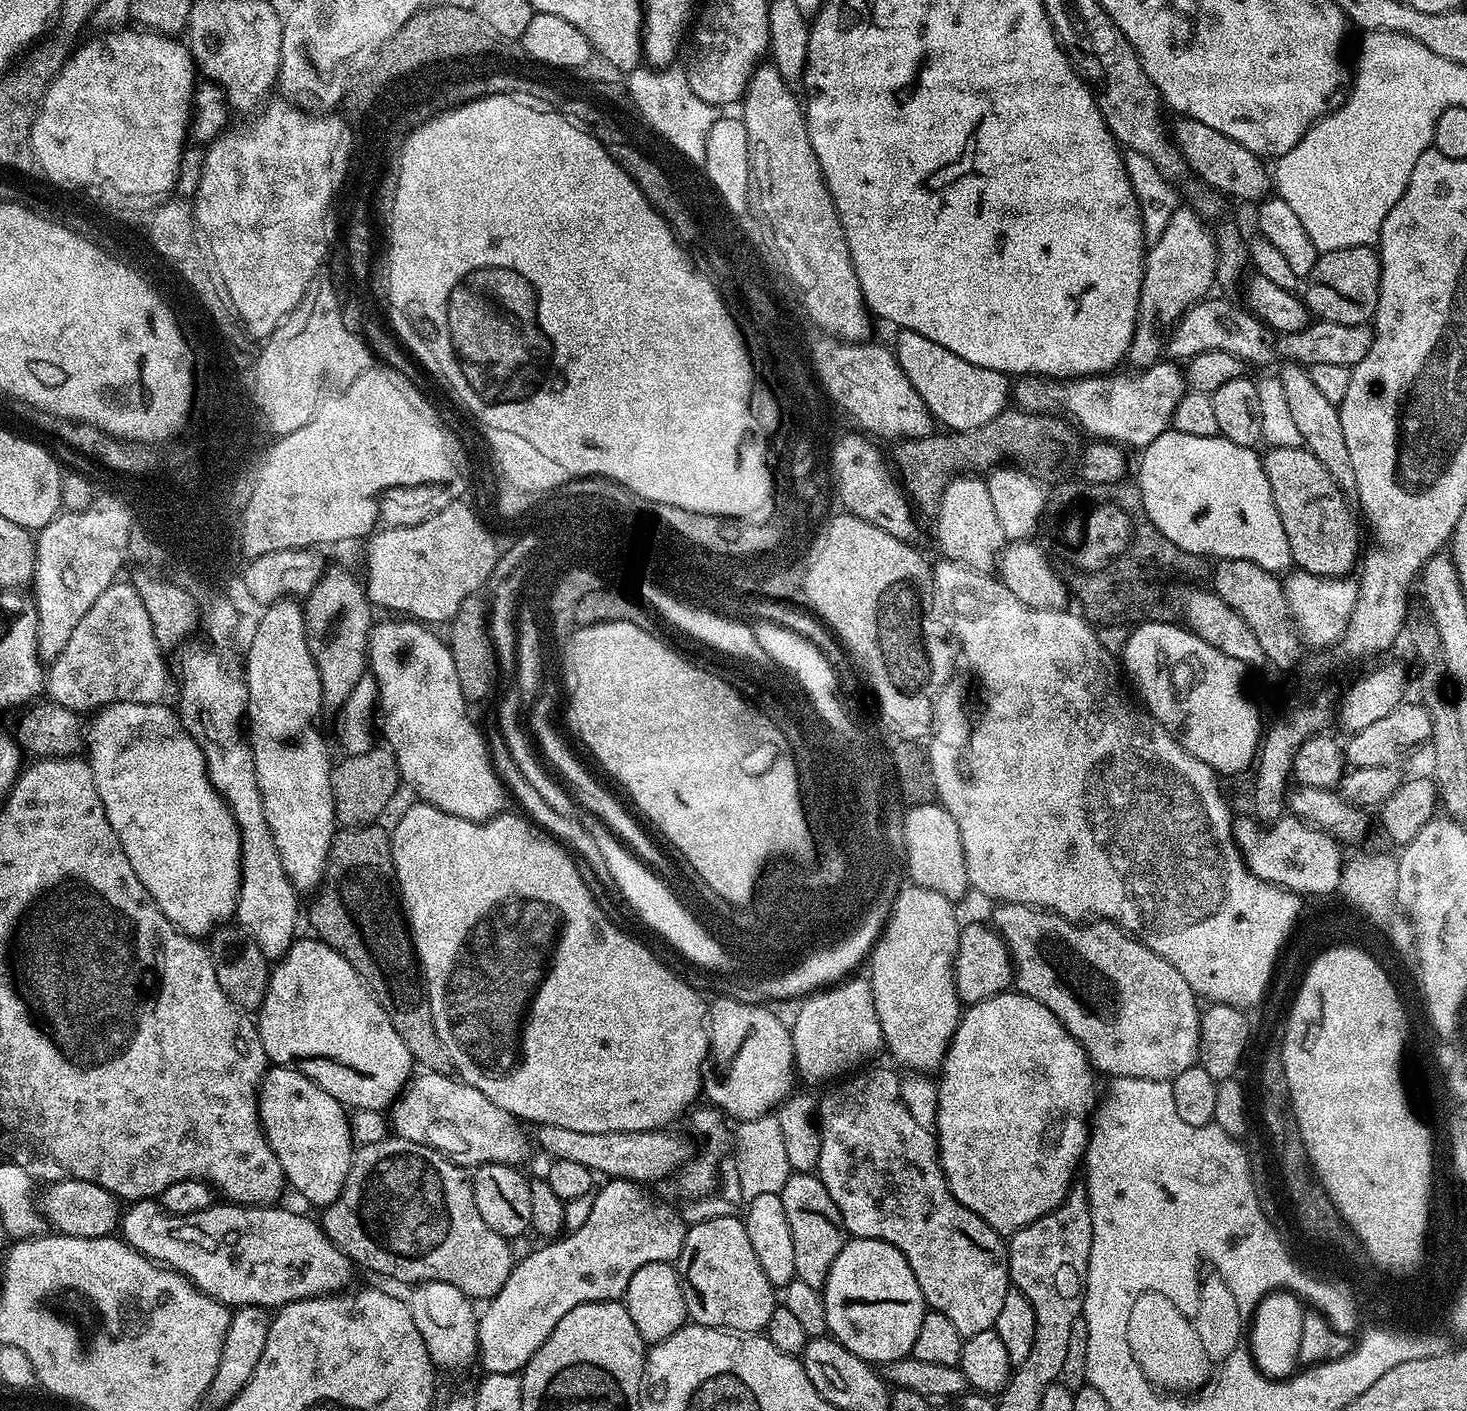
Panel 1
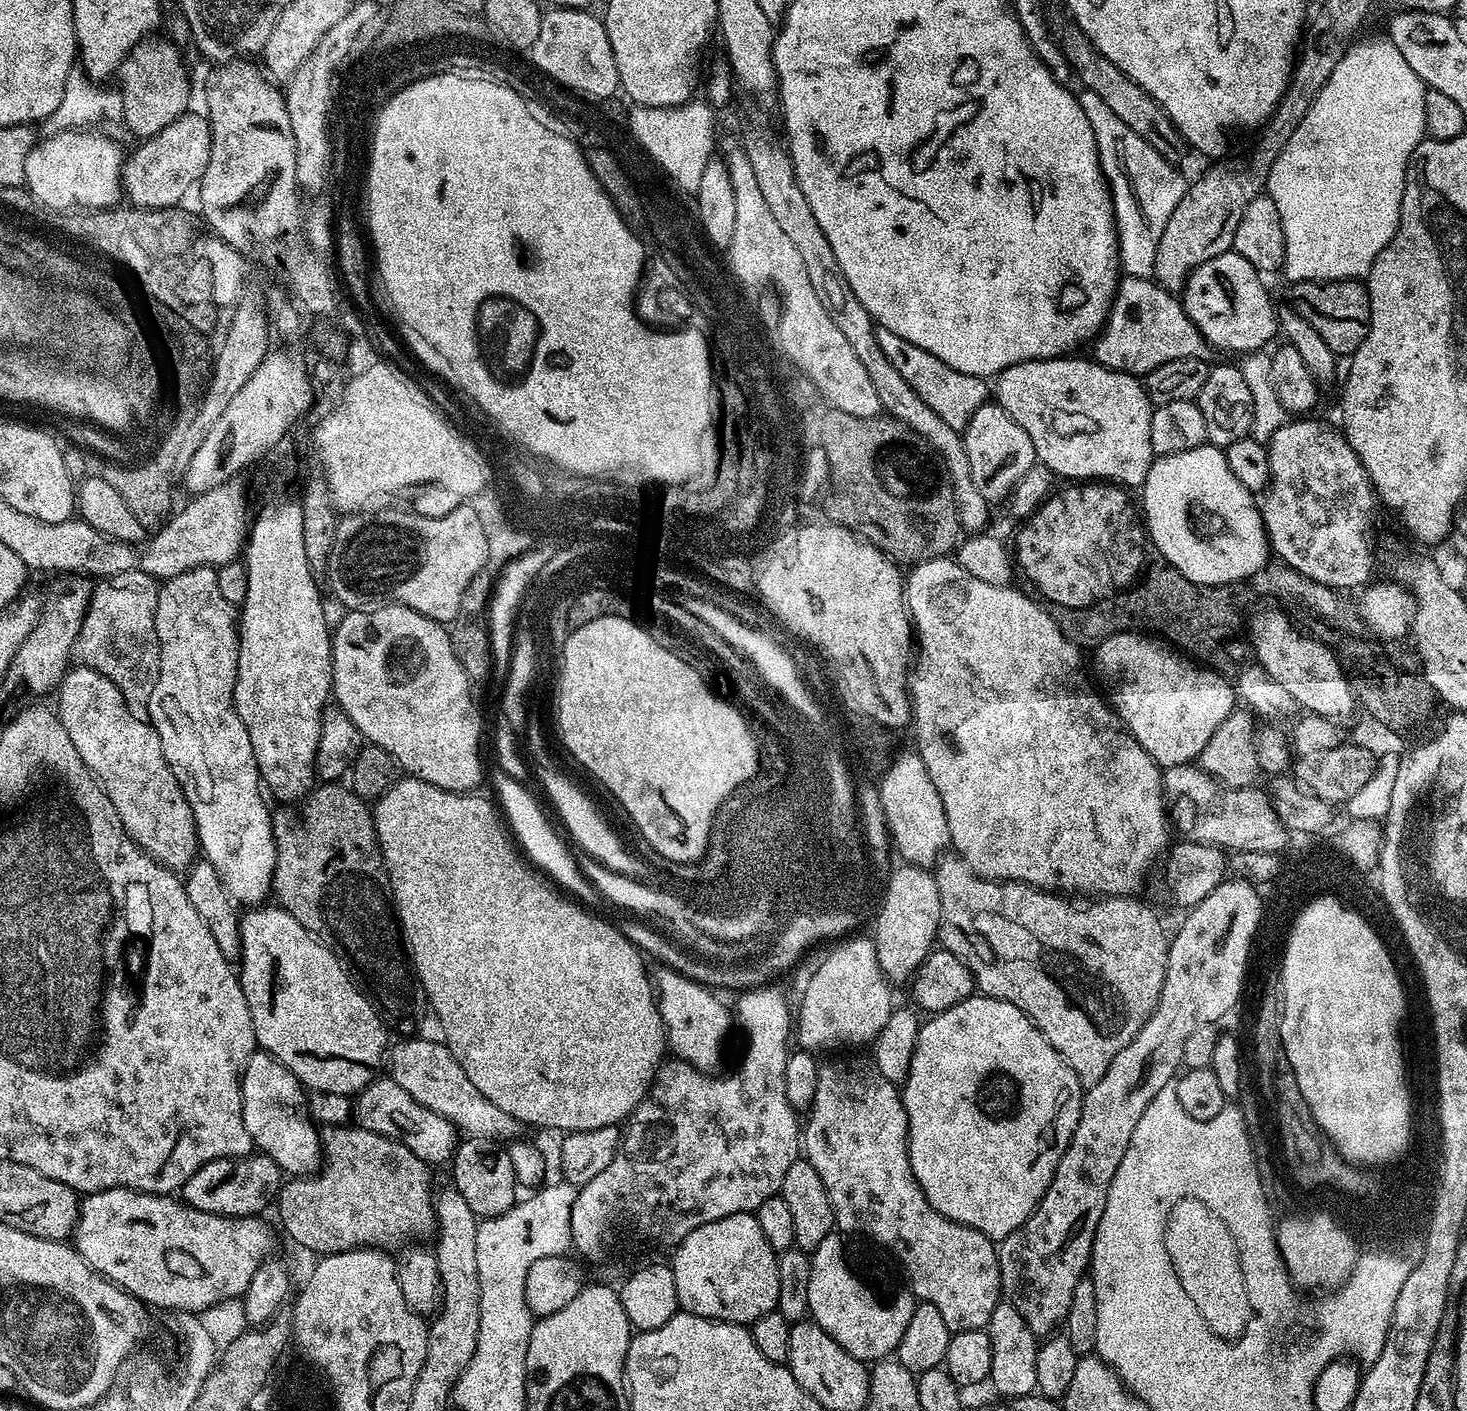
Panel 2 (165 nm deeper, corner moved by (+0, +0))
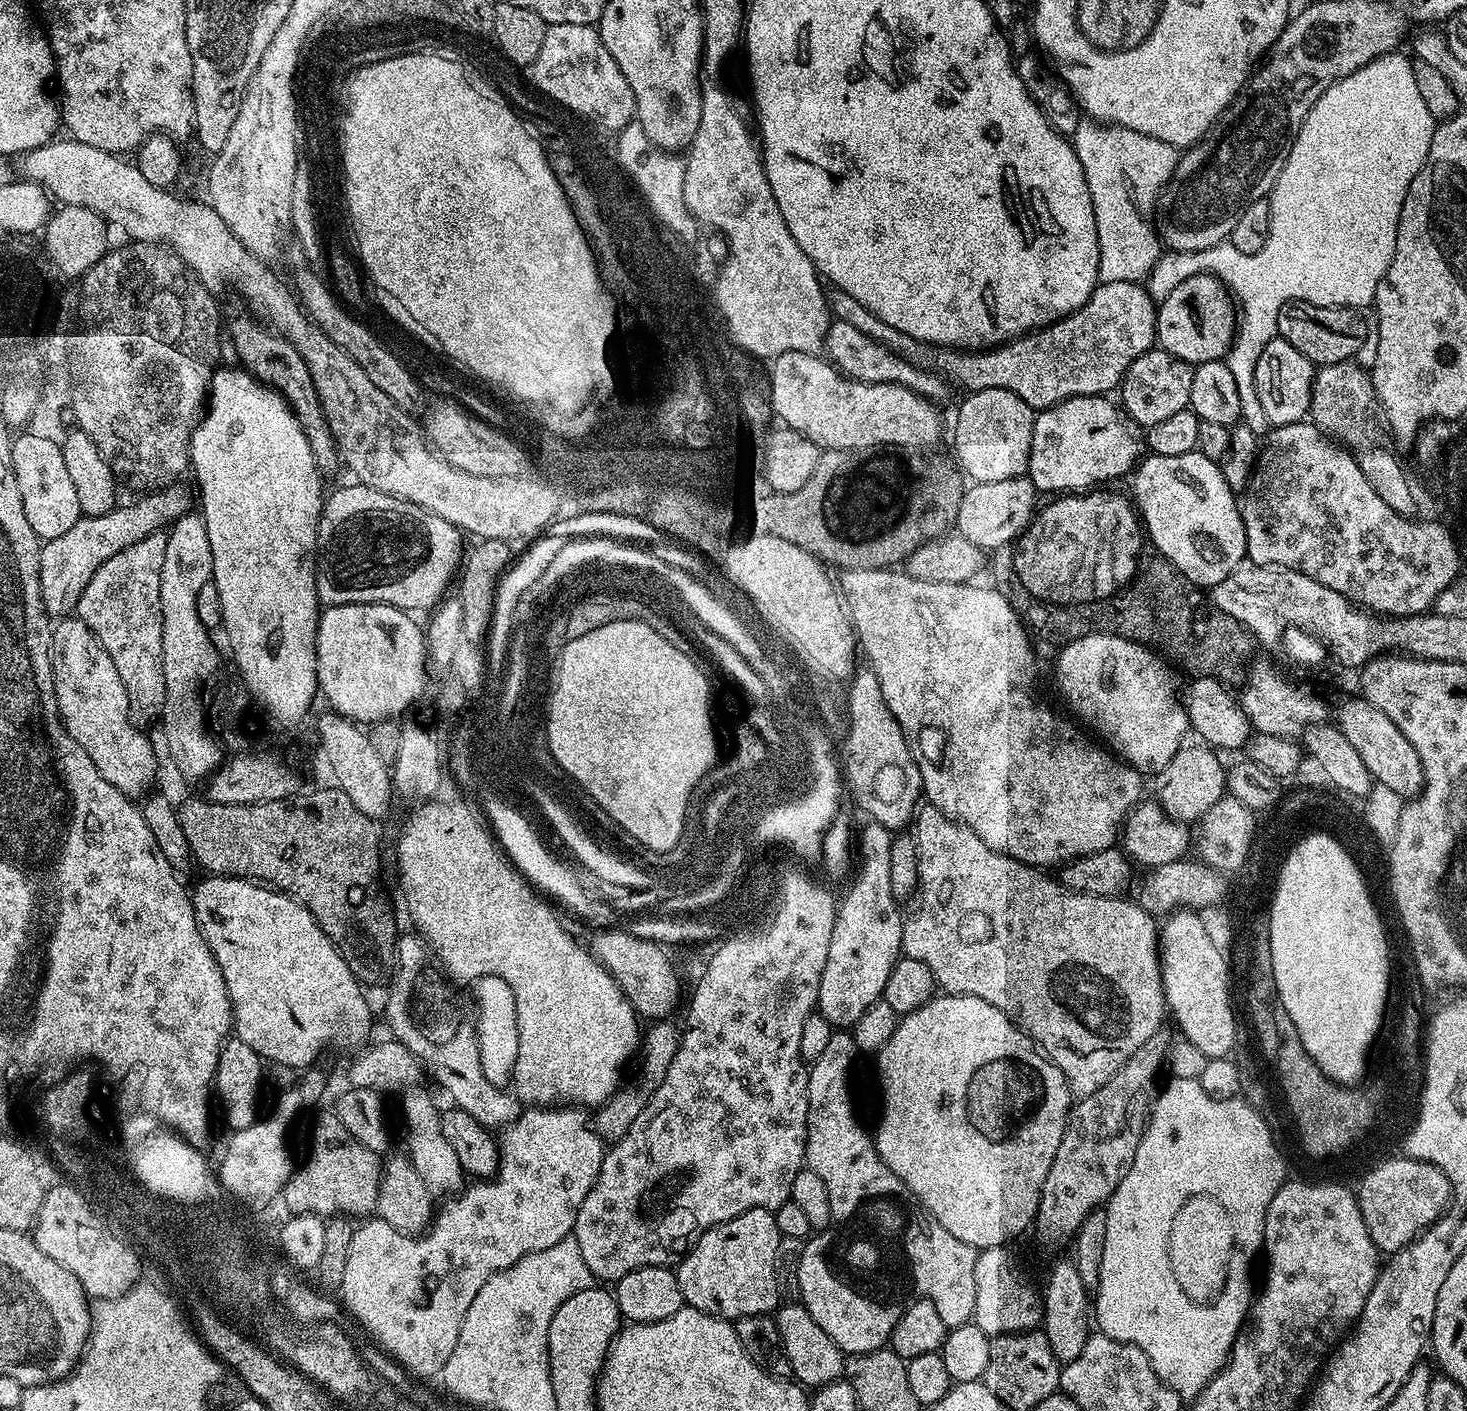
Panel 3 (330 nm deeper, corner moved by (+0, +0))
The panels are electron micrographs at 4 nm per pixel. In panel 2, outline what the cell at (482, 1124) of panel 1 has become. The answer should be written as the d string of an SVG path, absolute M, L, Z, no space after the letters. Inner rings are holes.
M377 1078L359 1092L354 1100L354 1120L359 1127L374 1134L397 1140L429 1166L447 1165L458 1143L458 1129L449 1120L414 1102L414 1098L410 1098L410 1094L390 1078Z

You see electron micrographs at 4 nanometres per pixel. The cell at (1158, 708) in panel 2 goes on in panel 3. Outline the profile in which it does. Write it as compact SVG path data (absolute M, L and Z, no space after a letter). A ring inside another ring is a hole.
M1095 632L1071 640L1057 652L1060 653L1056 656L1056 688L1060 691L1061 698L1068 700L1068 708L1073 712L1071 715L1101 741L1108 740L1104 741L1107 747L1125 764L1133 765L1137 772L1160 772L1162 766L1166 766L1166 762L1170 762L1170 758L1174 758L1176 751L1185 743L1184 735L1189 735L1190 732L1188 710L1181 697L1176 697L1176 692L1172 689L1172 668L1143 644L1135 644L1132 640L1105 632Z

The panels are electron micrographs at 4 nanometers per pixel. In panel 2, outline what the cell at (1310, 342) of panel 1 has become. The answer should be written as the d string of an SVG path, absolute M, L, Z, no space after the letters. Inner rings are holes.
M1124 276L1116 285L1112 309L1095 337L1095 344L1097 364L1141 378L1166 362L1174 362L1174 358L1208 360L1210 356L1210 346L1202 338L1198 326L1190 322L1183 303L1155 279L1133 276Z

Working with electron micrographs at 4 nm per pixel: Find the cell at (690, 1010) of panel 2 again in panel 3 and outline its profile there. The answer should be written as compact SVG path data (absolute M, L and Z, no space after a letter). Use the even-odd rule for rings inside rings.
M600 930L595 934L590 951L605 970L618 982L618 986L628 996L636 1015L652 1022L664 1022L680 1004L680 976L667 956L665 949L654 941L636 935L632 930Z

